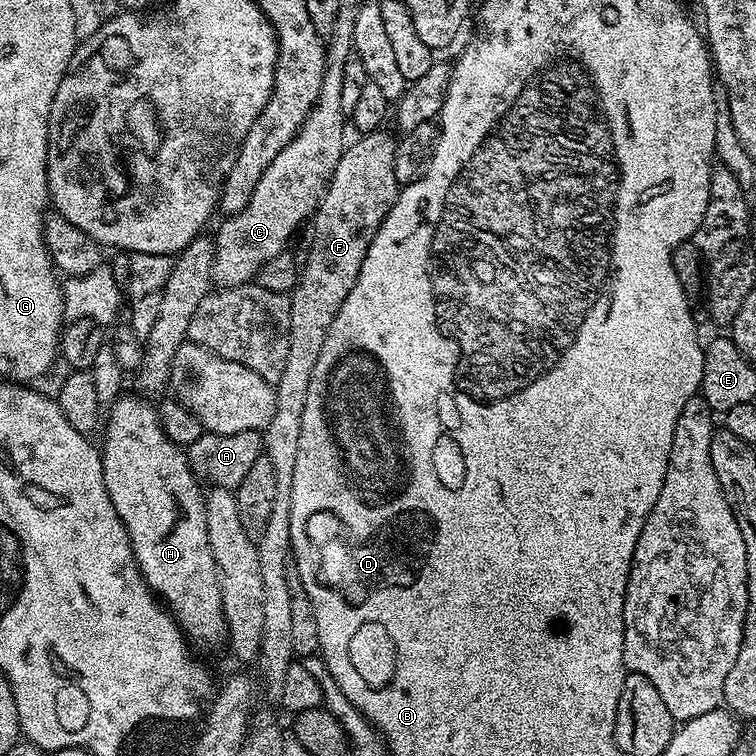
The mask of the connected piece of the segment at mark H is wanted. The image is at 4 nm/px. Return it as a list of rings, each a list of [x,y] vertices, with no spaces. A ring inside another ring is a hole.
[[[119,395],[106,412],[108,425],[104,428],[102,443],[106,490],[110,494],[110,502],[114,502],[114,510],[118,510],[118,518],[122,518],[122,526],[126,526],[132,553],[148,587],[172,613],[176,625],[195,647],[197,644],[200,648],[216,648],[227,641],[228,627],[222,610],[220,575],[214,554],[210,554],[210,538],[206,538],[205,493],[190,470],[185,449],[166,438],[160,425],[159,411],[153,405],[151,408],[143,395],[135,395]]]

